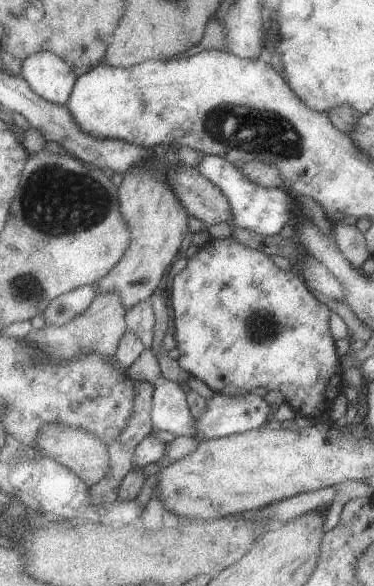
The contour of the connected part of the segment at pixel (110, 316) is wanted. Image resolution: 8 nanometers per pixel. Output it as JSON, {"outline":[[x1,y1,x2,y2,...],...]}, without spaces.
{"outline":[[117,292,109,294,100,294,92,303,92,306,79,317,76,317,71,323,64,326,46,326,40,330,30,331,27,337,28,342,33,342,39,348,42,348,48,356,58,360,68,360,80,355,82,352,88,354,100,353,108,359,114,358,118,352,120,341,129,330,125,320,126,308,122,302,121,296]]}

